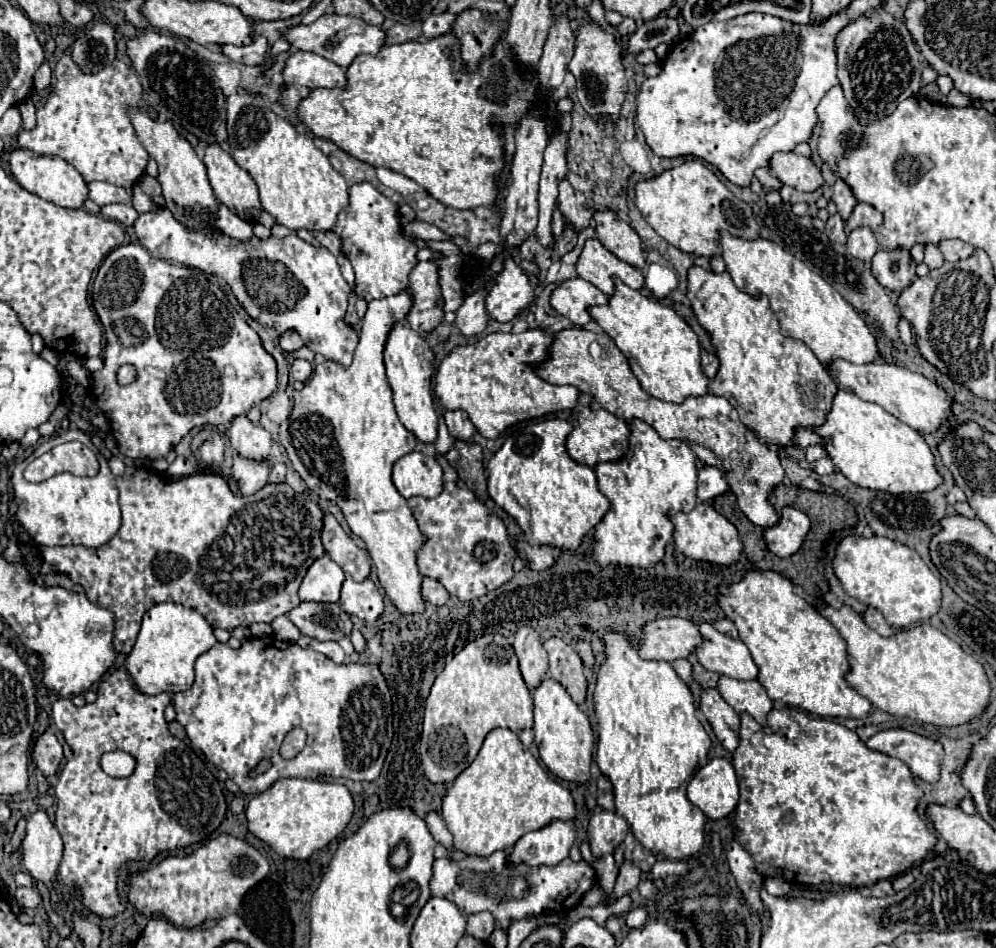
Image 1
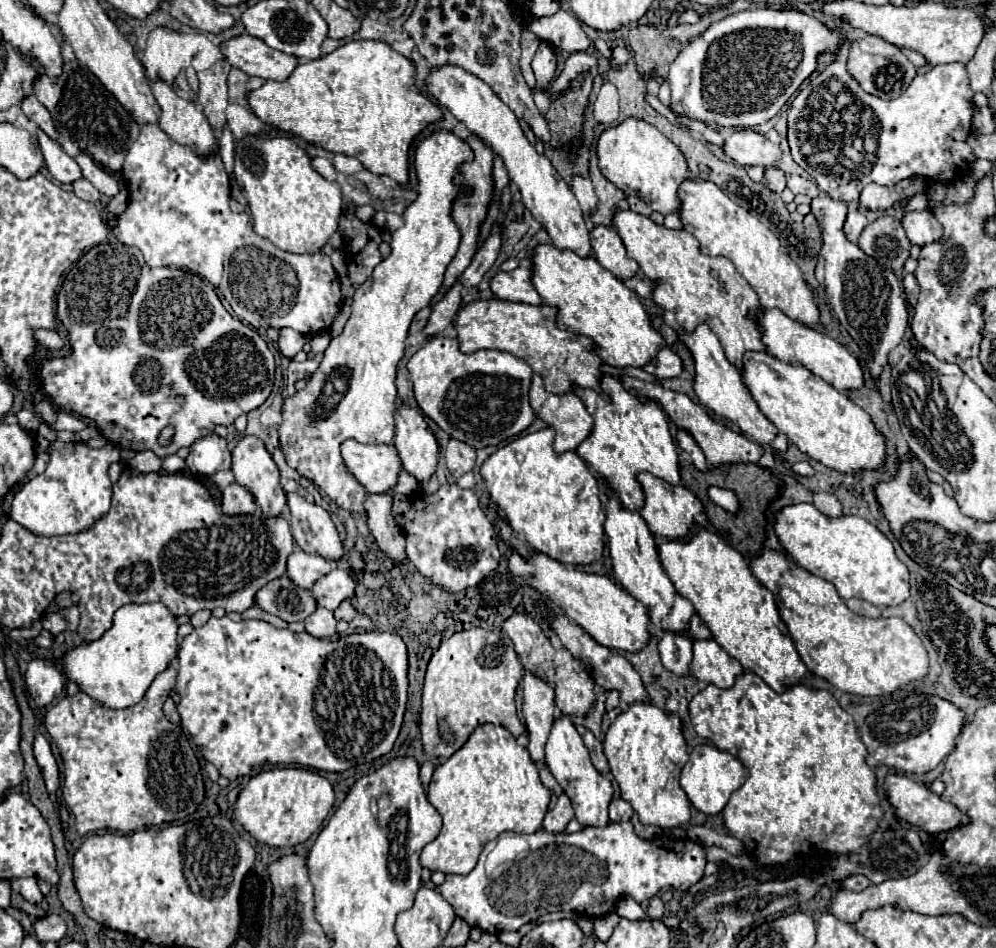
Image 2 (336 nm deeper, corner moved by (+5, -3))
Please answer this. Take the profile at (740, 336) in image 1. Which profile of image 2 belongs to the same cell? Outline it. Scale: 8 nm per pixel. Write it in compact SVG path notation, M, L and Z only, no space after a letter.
M617 211L613 217L613 225L627 247L627 255L639 263L641 271L651 281L657 283L657 287L653 291L655 303L661 305L663 309L675 311L675 319L683 331L693 333L701 323L709 325L709 329L719 337L721 347L725 351L725 357L737 369L743 367L743 355L747 351L767 353L767 347L763 345L763 333L759 331L759 321L757 321L757 315L761 309L759 295L751 289L751 285L741 277L741 273L735 269L735 265L729 259L703 255L699 251L697 239L693 235L689 235L687 231L671 231L663 225L655 225L649 217L639 215L635 211Z

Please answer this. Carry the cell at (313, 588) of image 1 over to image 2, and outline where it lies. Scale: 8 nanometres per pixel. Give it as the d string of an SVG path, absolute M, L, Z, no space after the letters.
M295 549L293 555L289 557L289 563L287 563L287 577L295 585L311 591L313 585L323 575L331 573L331 569L333 569L331 561L327 561L327 559L319 557L319 555L309 555L309 553L301 551L301 549Z

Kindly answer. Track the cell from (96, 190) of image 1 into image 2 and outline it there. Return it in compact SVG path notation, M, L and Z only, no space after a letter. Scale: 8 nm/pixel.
M37 131L37 133L39 133L39 147L45 157L45 167L49 169L49 173L63 185L73 185L75 181L83 179L81 167L75 163L75 159L69 157L61 149L61 145L49 139L43 131Z

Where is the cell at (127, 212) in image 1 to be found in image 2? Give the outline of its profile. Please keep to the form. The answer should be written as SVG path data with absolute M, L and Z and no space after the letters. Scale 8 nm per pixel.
M79 179L77 183L73 183L73 193L83 201L99 203L99 191L87 179Z

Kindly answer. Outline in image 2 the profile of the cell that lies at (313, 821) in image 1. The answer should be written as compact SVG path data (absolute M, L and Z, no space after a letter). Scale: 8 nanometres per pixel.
M297 767L271 769L251 777L247 787L239 793L235 805L235 819L261 843L277 849L291 849L305 843L325 821L335 805L331 783L315 771Z

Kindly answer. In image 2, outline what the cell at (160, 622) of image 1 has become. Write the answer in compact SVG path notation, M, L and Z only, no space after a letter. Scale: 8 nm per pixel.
M163 603L125 605L117 609L113 627L97 641L75 647L65 655L65 671L83 693L105 707L125 709L137 705L153 679L171 667L177 657L177 621Z

